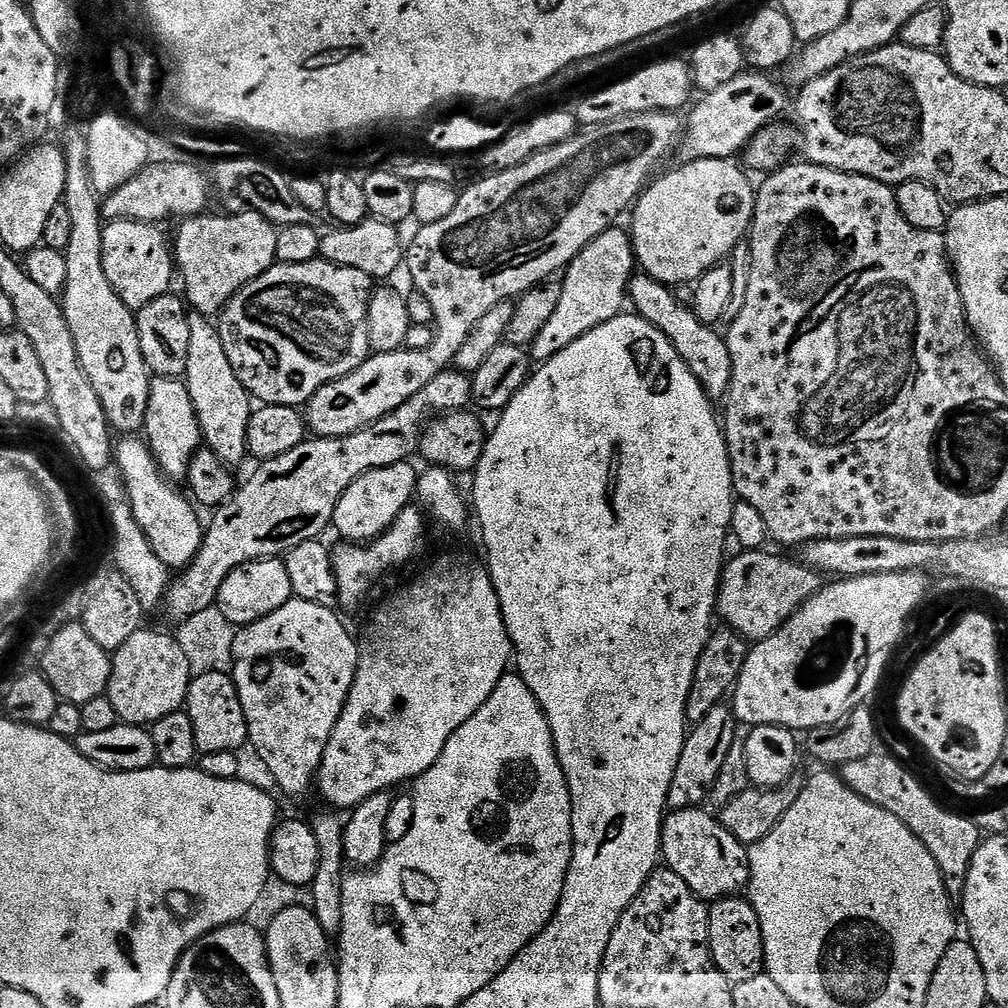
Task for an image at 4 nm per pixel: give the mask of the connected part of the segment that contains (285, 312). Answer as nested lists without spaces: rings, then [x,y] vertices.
[[[317,258],[301,264],[279,262],[251,280],[218,316],[218,327],[226,358],[238,374],[249,397],[264,404],[281,404],[299,409],[322,386],[353,372],[368,359],[368,299],[374,291],[373,277]]]

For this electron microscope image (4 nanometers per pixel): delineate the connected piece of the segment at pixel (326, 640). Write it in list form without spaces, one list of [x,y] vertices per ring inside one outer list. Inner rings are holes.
[[[293,598],[261,620],[241,627],[233,643],[231,678],[246,714],[248,739],[274,774],[277,789],[288,796],[300,796],[308,787],[313,787],[330,734],[342,714],[358,670],[360,645],[357,637],[348,633],[347,626],[334,613],[332,608]]]

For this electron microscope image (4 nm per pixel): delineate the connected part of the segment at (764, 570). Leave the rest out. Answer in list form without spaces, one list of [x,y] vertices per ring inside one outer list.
[[[744,550],[739,554],[741,556],[736,556],[727,561],[722,569],[722,579],[720,582],[720,591],[718,593],[718,612],[722,617],[724,615],[723,623],[727,625],[727,627],[731,628],[733,632],[739,632],[741,636],[744,637],[745,640],[749,642],[759,642],[768,636],[772,636],[777,630],[779,630],[786,621],[793,616],[793,614],[804,605],[808,599],[810,599],[815,592],[820,591],[822,587],[822,577],[819,572],[815,572],[814,570],[810,570],[805,566],[805,564],[801,564],[799,559],[792,558],[792,560],[787,560],[784,556],[775,556],[774,553],[768,552],[769,550]]]

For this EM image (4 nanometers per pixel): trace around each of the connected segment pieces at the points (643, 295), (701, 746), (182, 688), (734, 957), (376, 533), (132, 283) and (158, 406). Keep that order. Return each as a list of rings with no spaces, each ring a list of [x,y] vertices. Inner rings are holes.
[[[647,274],[633,275],[632,281],[628,283],[627,299],[634,307],[635,315],[641,316],[646,322],[650,322],[658,331],[670,341],[674,350],[686,362],[690,374],[698,378],[702,390],[708,399],[713,402],[720,402],[728,395],[728,387],[732,381],[732,363],[730,362],[730,350],[728,341],[723,335],[716,333],[717,329],[711,324],[703,324],[694,315],[691,307],[684,304],[675,296],[669,285],[661,284],[653,280]]]
[[[722,703],[714,710],[710,710],[710,714],[706,714],[706,718],[702,718],[702,722],[698,722],[685,735],[682,754],[678,758],[678,770],[674,770],[674,782],[670,782],[670,790],[668,791],[669,809],[699,808],[705,803],[703,800],[707,801],[711,797],[712,787],[718,778],[718,770],[722,770],[722,761],[726,758],[726,754],[734,742],[737,725],[738,721],[733,716],[731,707],[727,703]]]
[[[135,632],[127,642],[112,656],[112,673],[106,695],[114,702],[114,710],[125,724],[151,726],[158,718],[174,714],[185,707],[188,699],[188,688],[192,684],[191,662],[187,660],[178,642],[171,636],[160,632]]]
[[[739,895],[726,896],[709,907],[708,945],[718,970],[722,970],[722,974],[731,984],[765,975],[762,926],[751,900]]]
[[[405,462],[375,468],[362,474],[345,490],[342,498],[338,498],[338,506],[332,515],[331,527],[344,542],[367,544],[369,540],[376,540],[402,514],[404,508],[413,503],[416,494],[417,469],[411,468],[411,463]]]
[[[114,220],[103,225],[102,266],[106,270],[106,278],[122,298],[122,302],[130,309],[138,310],[154,298],[165,295],[174,284],[174,252],[164,241],[161,230],[154,224],[139,224],[136,220]]]
[[[170,376],[155,377],[148,385],[148,405],[142,429],[143,439],[152,451],[156,467],[169,481],[183,481],[188,475],[192,453],[201,447],[202,437],[193,403],[183,379]]]

